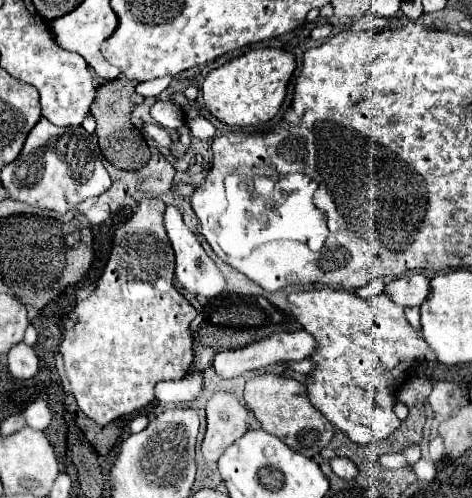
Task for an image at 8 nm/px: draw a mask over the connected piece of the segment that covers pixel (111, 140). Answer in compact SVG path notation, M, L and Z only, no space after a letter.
M121 75L117 79L101 85L97 89L95 101L91 105L91 113L93 113L95 121L97 121L95 133L99 137L99 147L101 147L103 157L111 165L115 165L117 169L125 169L125 171L135 171L135 169L145 167L147 161L149 161L149 157L151 157L149 147L147 147L143 135L129 121L129 113L133 111L133 107L139 105L139 103L143 103L143 99L145 99L145 97L141 97L141 95L135 93L135 87L137 87L135 81L129 81L129 79L125 79Z

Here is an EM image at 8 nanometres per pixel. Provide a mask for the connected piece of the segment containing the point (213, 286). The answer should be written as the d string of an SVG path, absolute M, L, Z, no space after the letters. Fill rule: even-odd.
M167 205L165 209L165 215L163 215L163 225L167 229L167 235L169 235L169 241L173 245L173 251L175 251L175 259L177 259L177 267L175 267L175 277L177 281L191 293L195 293L197 297L205 297L205 299L211 299L215 295L219 295L225 287L225 279L221 275L221 271L217 269L217 265L207 257L207 253L203 251L199 239L187 229L187 225L183 223L183 215L181 211L175 207L175 205Z

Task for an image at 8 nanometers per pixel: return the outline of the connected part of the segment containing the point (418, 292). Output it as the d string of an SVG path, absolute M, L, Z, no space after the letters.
M403 275L385 287L385 295L401 307L419 307L429 295L429 279L425 275Z

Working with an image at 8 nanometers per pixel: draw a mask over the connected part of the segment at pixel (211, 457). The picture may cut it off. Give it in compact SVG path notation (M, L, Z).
M215 393L205 407L207 433L201 453L207 461L217 461L221 453L249 431L249 411L233 393Z

